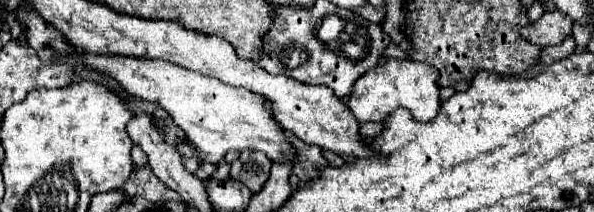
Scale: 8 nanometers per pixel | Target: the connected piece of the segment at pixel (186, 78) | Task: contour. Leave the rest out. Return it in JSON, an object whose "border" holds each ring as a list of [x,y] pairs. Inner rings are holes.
{"border":[[[84,55],[84,61],[86,65],[112,75],[130,95],[158,103],[162,109],[166,109],[176,125],[184,129],[188,141],[198,149],[200,157],[204,157],[208,163],[218,165],[226,151],[244,149],[262,151],[272,161],[296,163],[294,145],[288,141],[282,125],[274,121],[274,109],[270,109],[272,103],[258,93],[242,87],[230,87],[218,79],[156,59]]]}

